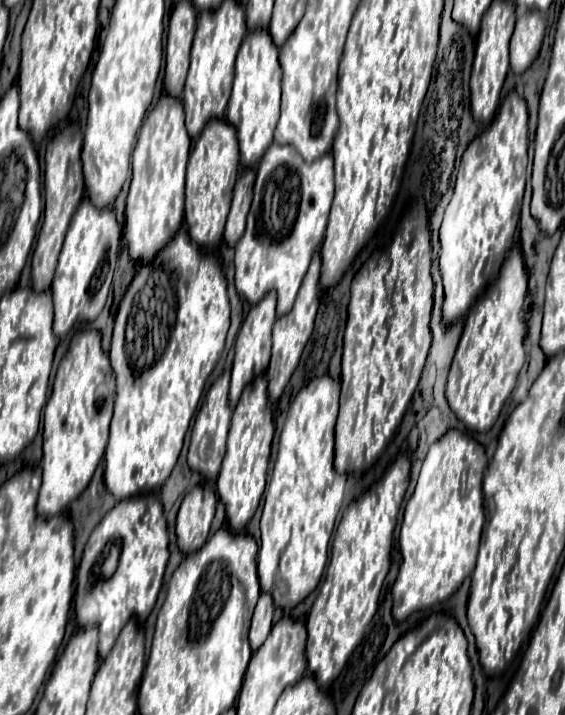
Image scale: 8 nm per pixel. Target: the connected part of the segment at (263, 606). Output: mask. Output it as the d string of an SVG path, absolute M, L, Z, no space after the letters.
M263 592L257 602L253 622L251 622L251 632L249 632L249 642L251 642L253 652L259 650L259 646L267 640L271 626L273 626L273 598L265 596Z

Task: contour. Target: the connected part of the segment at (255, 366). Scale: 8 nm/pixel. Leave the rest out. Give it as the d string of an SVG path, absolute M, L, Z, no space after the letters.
M269 292L269 296L265 296L265 300L261 300L255 308L251 308L251 312L247 314L239 336L237 336L237 344L235 344L235 360L233 360L233 370L231 370L231 392L229 392L229 404L235 406L241 398L243 388L255 378L267 372L269 366L269 358L271 358L271 328L275 322L275 296L273 292Z

